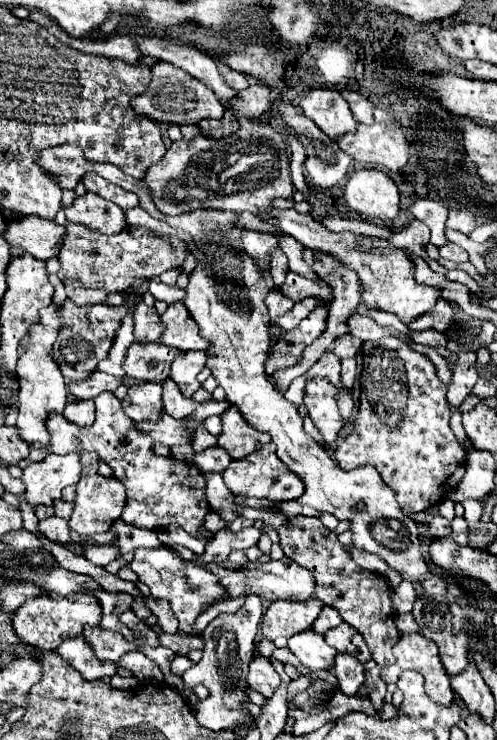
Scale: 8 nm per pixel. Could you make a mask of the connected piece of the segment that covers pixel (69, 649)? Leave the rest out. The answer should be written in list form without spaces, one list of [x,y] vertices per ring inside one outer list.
[[[84,636],[64,640],[64,644],[56,652],[88,681],[98,680],[104,676],[112,677],[116,674],[117,667],[124,667],[124,656],[116,663],[98,660]]]

